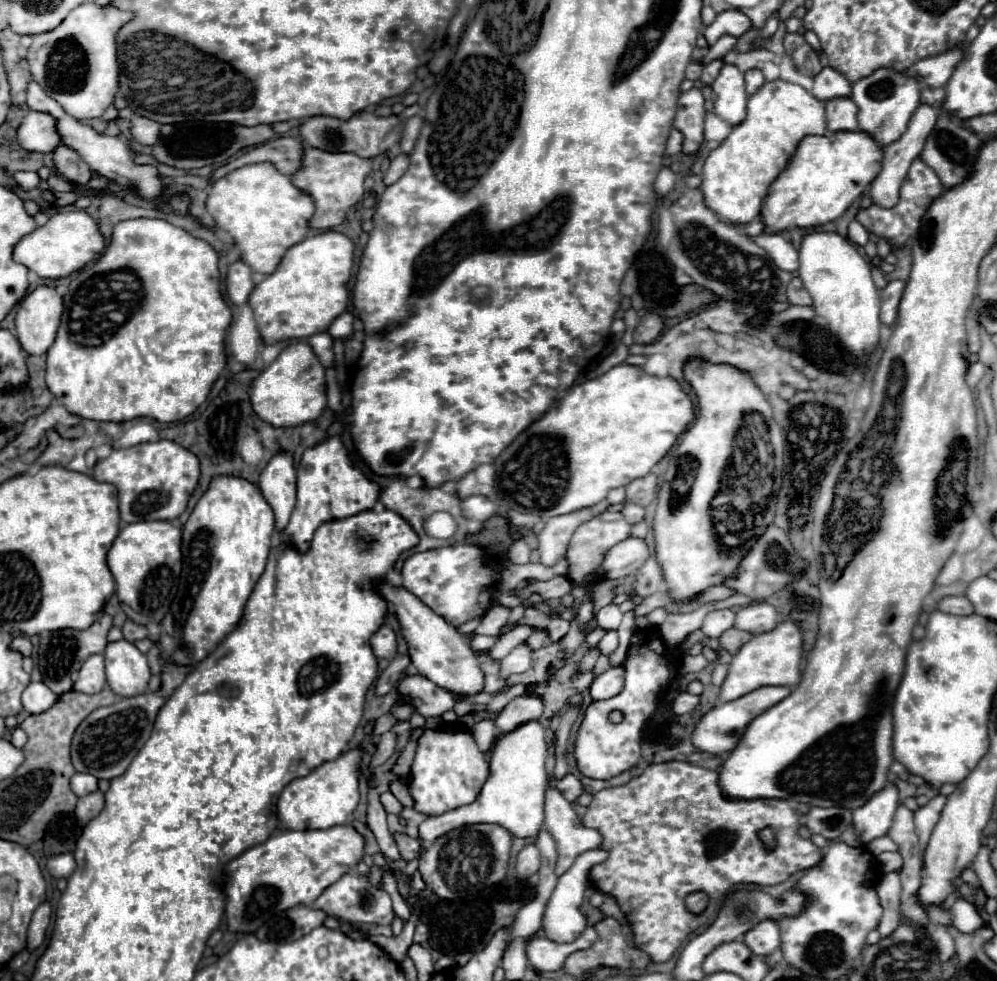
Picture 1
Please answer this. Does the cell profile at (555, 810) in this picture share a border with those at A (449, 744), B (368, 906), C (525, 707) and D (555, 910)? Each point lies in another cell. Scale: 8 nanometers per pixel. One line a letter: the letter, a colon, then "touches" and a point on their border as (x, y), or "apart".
A: apart
B: apart
C: apart
D: touches (577, 856)

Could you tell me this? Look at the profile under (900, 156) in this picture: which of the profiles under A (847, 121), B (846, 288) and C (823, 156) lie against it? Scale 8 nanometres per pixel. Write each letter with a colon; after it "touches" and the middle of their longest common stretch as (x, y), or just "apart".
A: apart
B: apart
C: touches (878, 171)

